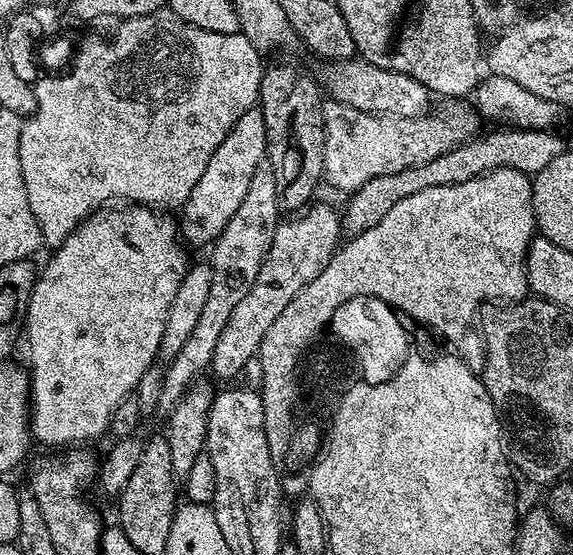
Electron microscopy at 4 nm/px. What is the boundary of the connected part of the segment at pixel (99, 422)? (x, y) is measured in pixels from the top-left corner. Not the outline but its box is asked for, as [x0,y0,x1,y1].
[23,204,191,448]

